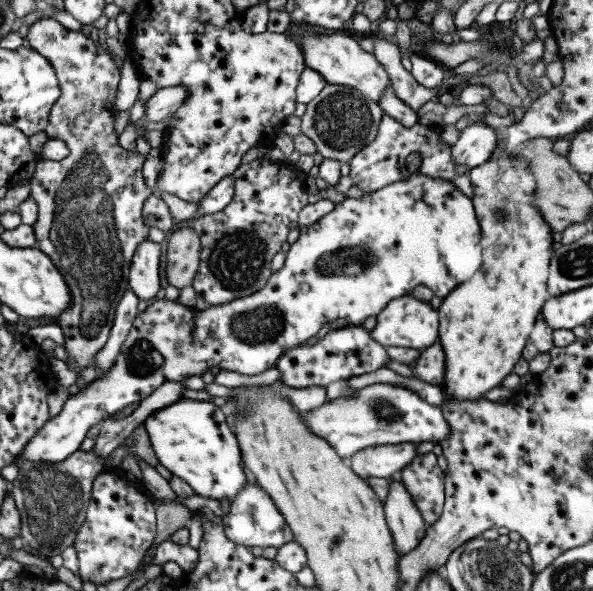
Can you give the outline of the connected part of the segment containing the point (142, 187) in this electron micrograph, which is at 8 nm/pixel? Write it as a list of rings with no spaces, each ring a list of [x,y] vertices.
[[[52,17],[29,25],[27,41],[30,48],[47,58],[54,67],[61,96],[50,112],[48,127],[43,131],[50,139],[64,140],[69,154],[50,166],[38,166],[30,180],[31,196],[38,204],[38,219],[32,225],[36,247],[50,257],[70,290],[70,303],[60,313],[58,325],[64,331],[64,347],[71,361],[65,361],[72,371],[90,368],[98,351],[106,345],[116,308],[122,294],[129,288],[131,258],[136,248],[149,240],[149,227],[143,222],[144,202],[153,189],[144,181],[142,170],[147,156],[124,150],[114,126],[118,118],[116,96],[120,82],[120,66],[109,51],[98,48],[82,32],[68,30]]]

